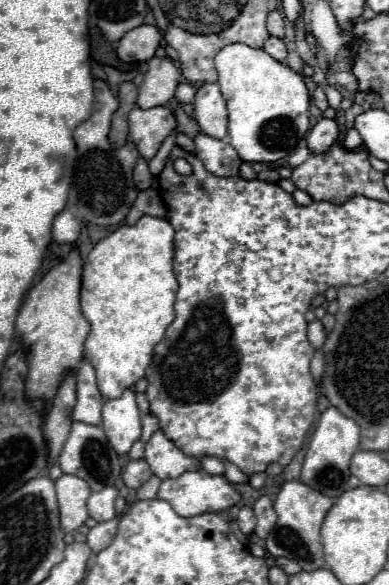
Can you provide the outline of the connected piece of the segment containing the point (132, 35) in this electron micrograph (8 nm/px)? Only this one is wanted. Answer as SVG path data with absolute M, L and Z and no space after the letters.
M143 24L129 30L117 44L117 56L123 62L147 62L155 56L161 42L161 32L155 26Z

